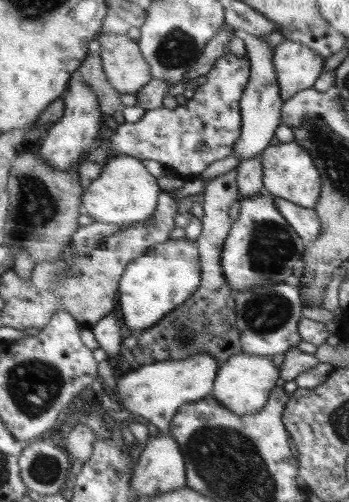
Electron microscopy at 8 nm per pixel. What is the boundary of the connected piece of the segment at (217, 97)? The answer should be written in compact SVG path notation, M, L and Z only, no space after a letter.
M227 51L212 64L206 76L207 82L194 91L193 97L183 100L176 108L148 109L139 121L118 124L108 143L89 152L87 161L104 164L112 156L126 155L160 162L175 168L179 174L201 174L211 162L231 155L232 144L241 136L243 112L239 106L251 78L251 60L247 52L239 58Z

